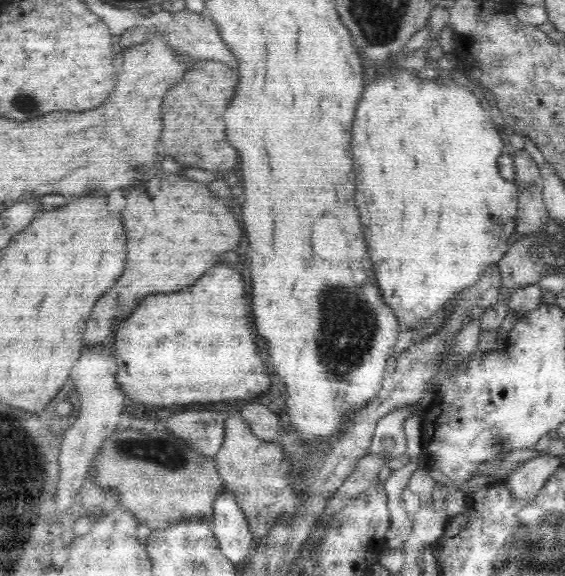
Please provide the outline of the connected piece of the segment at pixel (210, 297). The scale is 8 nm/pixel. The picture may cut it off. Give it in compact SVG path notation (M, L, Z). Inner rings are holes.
M217 263L215 267L211 267L211 271L207 271L207 275L203 275L193 287L179 291L179 293L167 293L167 295L151 295L147 297L129 319L125 319L121 323L121 327L117 331L113 331L115 337L115 347L117 347L117 355L115 355L115 363L117 363L117 386L125 391L127 397L131 397L133 401L141 401L141 403L149 403L149 405L173 405L173 403L205 403L205 401L225 401L225 399L241 399L249 393L263 393L269 389L271 381L269 381L269 373L267 367L259 355L259 347L255 341L255 333L249 331L251 329L251 317L249 317L249 301L245 295L245 281L239 275L237 269L227 267L225 263Z

